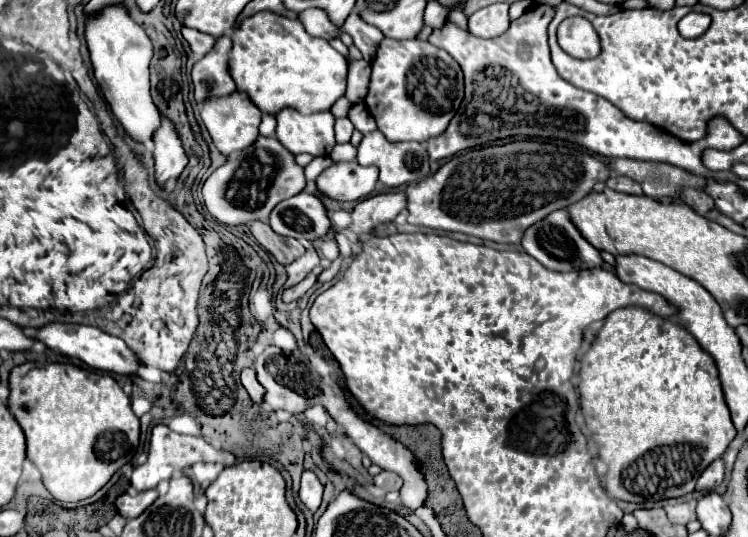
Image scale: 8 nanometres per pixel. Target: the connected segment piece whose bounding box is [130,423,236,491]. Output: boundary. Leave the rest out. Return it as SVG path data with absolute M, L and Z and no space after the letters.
M156 425L152 429L152 439L150 439L150 451L148 451L148 461L142 467L136 467L132 477L130 477L130 485L134 491L144 491L144 489L154 489L160 481L166 481L172 477L174 471L182 471L184 467L190 467L198 461L210 461L210 463L222 463L222 465L234 465L236 457L230 451L222 451L212 447L210 443L206 443L202 437L194 437L194 435L180 435L174 433L170 427L166 425Z

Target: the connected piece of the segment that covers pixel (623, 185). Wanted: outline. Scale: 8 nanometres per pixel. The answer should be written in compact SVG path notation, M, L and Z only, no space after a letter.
M612 175L606 181L606 185L610 189L616 189L616 191L624 191L624 193L632 193L632 195L642 195L642 187L636 181L632 181L628 177L622 177L622 175Z

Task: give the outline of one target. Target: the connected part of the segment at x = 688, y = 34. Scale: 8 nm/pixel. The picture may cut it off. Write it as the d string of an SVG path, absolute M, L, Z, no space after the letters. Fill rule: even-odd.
M692 11L692 13L688 13L686 17L680 19L678 31L686 39L696 39L696 37L700 37L700 35L704 35L708 31L710 23L712 23L710 15L706 15L706 13L694 13Z

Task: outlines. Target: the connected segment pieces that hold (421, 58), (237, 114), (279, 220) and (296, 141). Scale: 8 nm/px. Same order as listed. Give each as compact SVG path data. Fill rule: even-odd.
M382 39L372 61L370 89L364 99L388 141L428 141L446 131L464 99L464 77L456 59L444 49L420 41Z
M236 89L234 93L224 95L224 97L206 97L200 103L200 117L208 129L214 145L218 147L218 151L224 155L232 155L256 141L262 111L250 101L250 97L244 91Z
M302 191L276 205L270 213L270 227L278 235L314 241L328 233L330 221L320 197Z
M288 107L276 113L276 121L276 139L280 139L280 143L284 143L294 155L310 153L314 157L328 157L336 145L334 115L330 111L302 115Z

